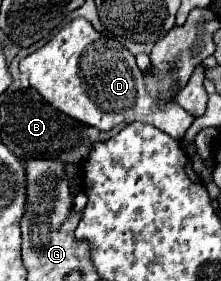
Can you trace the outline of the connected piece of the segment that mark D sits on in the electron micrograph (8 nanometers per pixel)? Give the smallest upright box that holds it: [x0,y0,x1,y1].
[20,19,194,139]

